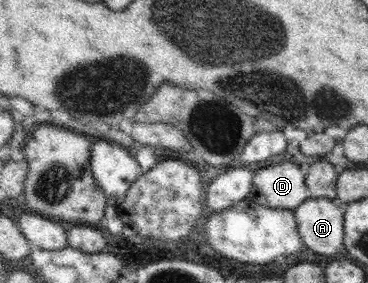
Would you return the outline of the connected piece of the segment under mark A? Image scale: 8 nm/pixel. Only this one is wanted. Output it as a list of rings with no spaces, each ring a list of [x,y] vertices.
[[[311,197],[293,211],[303,244],[312,252],[339,254],[344,238],[342,209],[332,199]]]

